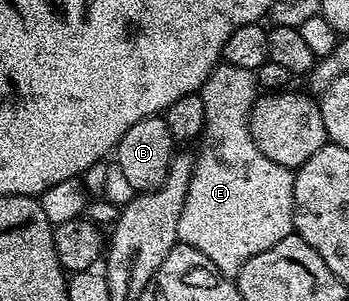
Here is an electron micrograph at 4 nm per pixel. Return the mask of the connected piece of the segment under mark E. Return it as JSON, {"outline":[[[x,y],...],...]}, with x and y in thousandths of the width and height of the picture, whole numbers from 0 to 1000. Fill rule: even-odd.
{"outline":[[[636,203],[613,219],[599,243],[593,262],[576,286],[570,302],[582,332],[582,359],[587,362],[587,429],[582,435],[582,472],[593,482],[579,492],[576,515],[562,515],[553,542],[553,581],[547,605],[536,625],[536,664],[524,678],[524,704],[513,718],[513,771],[510,794],[527,814],[559,824],[570,837],[582,837],[582,850],[593,850],[593,864],[605,864],[628,907],[648,917],[673,917],[696,890],[696,877],[708,877],[708,864],[719,864],[719,850],[731,850],[742,837],[754,837],[765,824],[777,824],[788,811],[799,811],[799,797],[811,797],[825,777],[842,774],[840,757],[840,585],[842,568],[811,545],[788,545],[765,518],[754,518],[754,505],[742,505],[742,492],[731,478],[731,465],[713,445],[713,362],[725,355],[728,339],[742,322],[742,289],[736,279],[734,243],[708,226],[673,226],[673,213],[650,213]]]}

